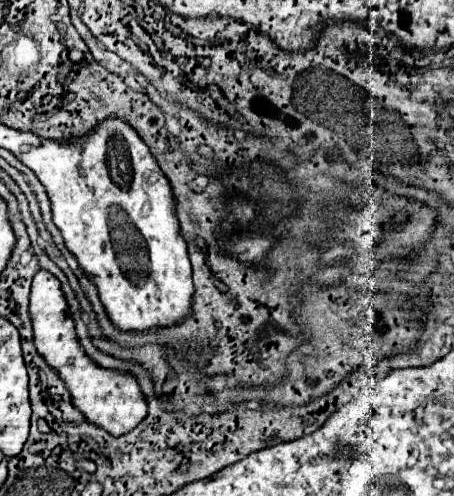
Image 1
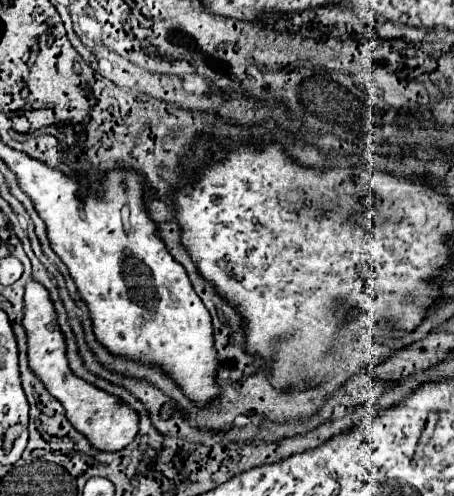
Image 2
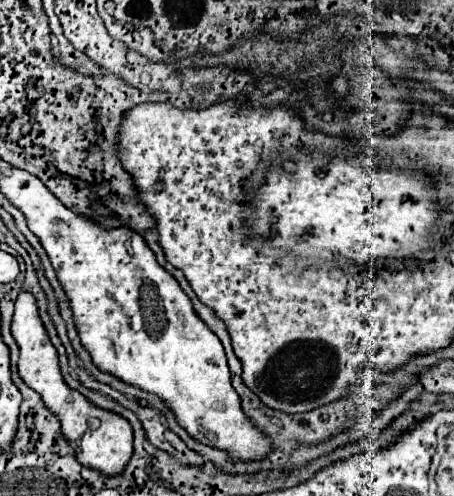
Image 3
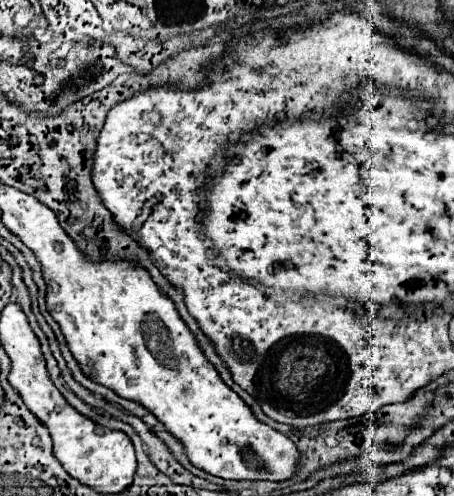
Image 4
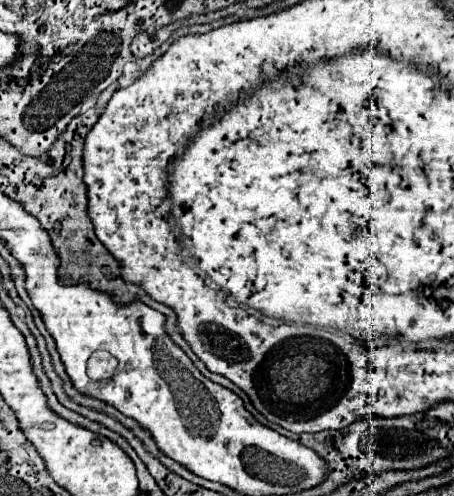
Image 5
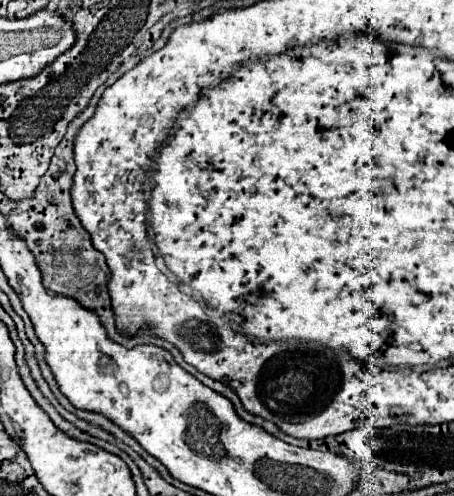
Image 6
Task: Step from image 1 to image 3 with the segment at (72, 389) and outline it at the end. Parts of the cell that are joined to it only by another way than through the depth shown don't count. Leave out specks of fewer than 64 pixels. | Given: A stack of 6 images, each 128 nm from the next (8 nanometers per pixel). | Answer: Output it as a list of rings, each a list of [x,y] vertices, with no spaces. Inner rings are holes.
[[[30,292],[18,294],[16,304],[14,304],[10,332],[20,348],[20,358],[18,358],[20,378],[24,380],[26,386],[30,386],[34,392],[42,396],[44,406],[52,410],[54,416],[60,420],[62,436],[70,442],[72,450],[76,452],[76,460],[80,460],[80,464],[84,464],[86,468],[96,468],[104,476],[118,476],[120,472],[124,472],[134,452],[132,450],[132,426],[122,416],[92,406],[80,392],[70,390],[66,386],[58,368],[56,348],[46,336],[46,330],[38,316],[36,300]]]

